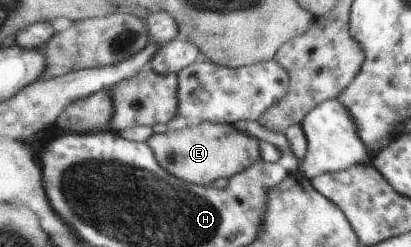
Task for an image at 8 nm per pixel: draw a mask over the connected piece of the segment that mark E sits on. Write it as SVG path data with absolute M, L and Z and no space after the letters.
M208 122L155 133L146 143L154 150L165 170L196 185L211 186L217 179L231 178L261 161L261 140L226 122Z

